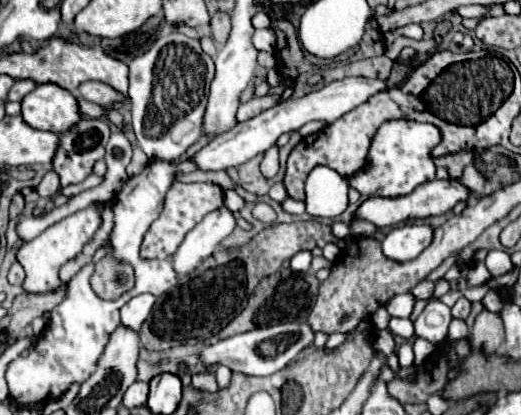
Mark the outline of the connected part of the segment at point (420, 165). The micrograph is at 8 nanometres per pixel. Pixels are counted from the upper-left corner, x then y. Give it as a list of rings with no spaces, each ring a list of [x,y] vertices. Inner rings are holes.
[[[389,120],[375,132],[367,164],[361,172],[349,178],[349,184],[363,196],[403,196],[413,192],[419,184],[435,180],[435,164],[431,150],[439,144],[441,134],[433,124],[419,124],[411,120]]]

